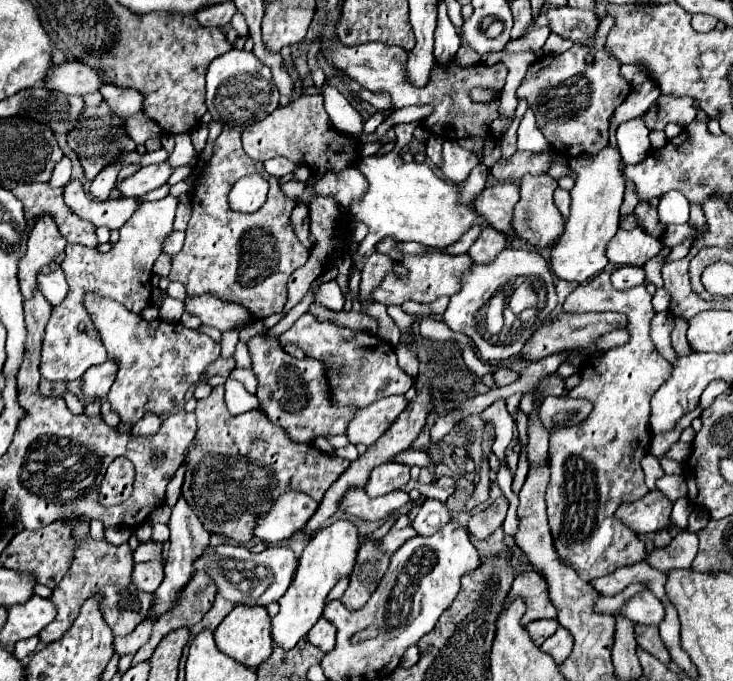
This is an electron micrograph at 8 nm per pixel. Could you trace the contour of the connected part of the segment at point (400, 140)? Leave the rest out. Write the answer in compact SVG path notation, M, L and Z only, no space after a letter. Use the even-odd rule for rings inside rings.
M411 122L411 124L395 124L395 132L397 132L397 146L403 148L411 142L413 138L413 128L417 126L417 122Z

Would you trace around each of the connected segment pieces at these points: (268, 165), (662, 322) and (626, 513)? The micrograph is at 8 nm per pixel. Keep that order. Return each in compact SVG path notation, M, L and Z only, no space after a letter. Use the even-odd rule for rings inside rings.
M271 158L271 162L263 162L263 166L265 166L265 170L267 170L269 174L273 174L273 176L277 176L277 178L281 178L281 176L285 176L285 174L291 174L291 172L297 168L297 164L293 164L293 162L287 160L287 158Z
M668 312L656 313L651 321L650 336L654 346L659 352L663 352L663 358L675 364L679 360L679 354L671 345L671 332L674 327L674 317Z
M651 490L647 496L631 504L621 504L615 518L623 520L623 524L639 536L665 528L671 516L671 506L673 504L659 490Z

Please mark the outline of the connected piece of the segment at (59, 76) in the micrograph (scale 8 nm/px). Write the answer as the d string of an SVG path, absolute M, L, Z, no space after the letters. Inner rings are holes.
M65 62L65 64L53 64L47 72L49 82L45 88L59 90L63 94L93 94L99 92L101 86L105 86L105 80L95 72L93 68L87 68L87 64L81 62Z

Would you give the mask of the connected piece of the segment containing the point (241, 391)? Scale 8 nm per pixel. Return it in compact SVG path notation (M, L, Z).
M227 378L224 384L225 402L227 408L237 414L257 408L257 398L251 395L239 381Z

